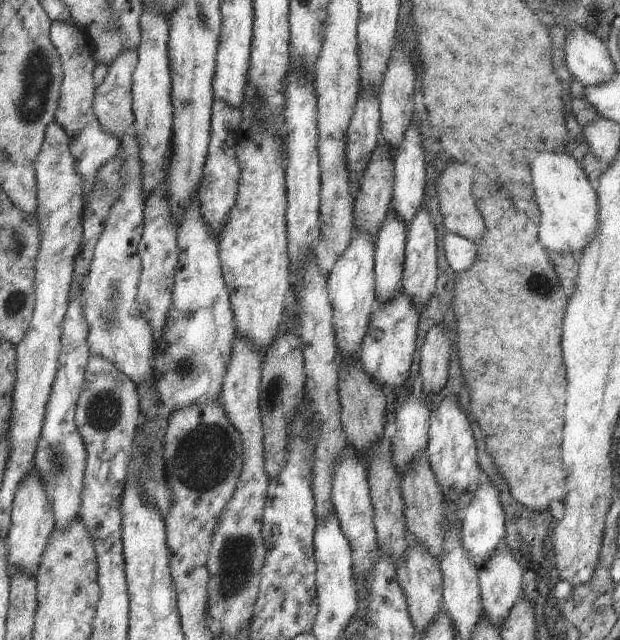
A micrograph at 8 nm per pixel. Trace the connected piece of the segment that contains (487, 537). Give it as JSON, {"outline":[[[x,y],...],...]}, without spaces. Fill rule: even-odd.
{"outline":[[[481,470],[480,473],[478,487],[476,487],[472,499],[459,514],[460,541],[462,541],[462,547],[468,555],[468,561],[476,568],[482,567],[482,563],[486,563],[492,557],[494,549],[502,544],[505,535],[504,515],[496,486],[487,479],[484,471]]]}

